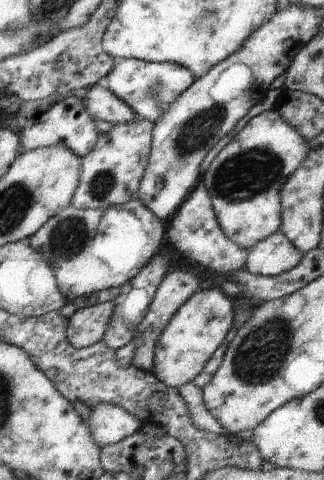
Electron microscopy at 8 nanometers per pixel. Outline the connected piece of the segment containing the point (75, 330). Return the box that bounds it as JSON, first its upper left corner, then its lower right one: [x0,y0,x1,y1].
[66,301,114,348]

